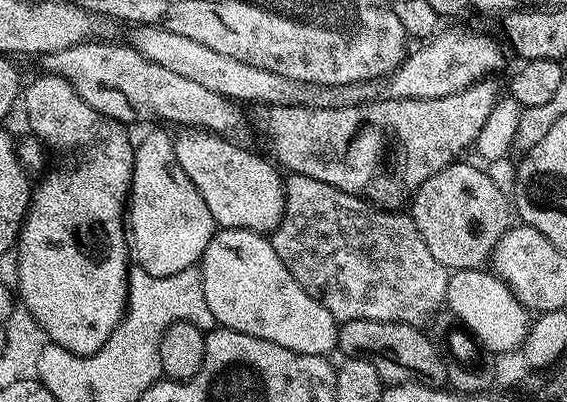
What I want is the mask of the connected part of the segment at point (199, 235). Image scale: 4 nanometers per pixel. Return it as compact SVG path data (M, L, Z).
M150 132L142 141L137 141L134 149L134 173L128 197L128 248L132 253L133 263L153 276L180 274L180 270L193 268L201 261L215 231L212 213L208 206L204 206L200 190L192 186L192 178L188 178L188 174L180 170L180 162L176 162L174 136L166 132Z

